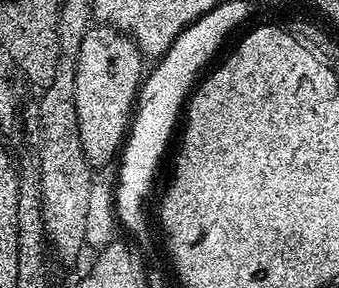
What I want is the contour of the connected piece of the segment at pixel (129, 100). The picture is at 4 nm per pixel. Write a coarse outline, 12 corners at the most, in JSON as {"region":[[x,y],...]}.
{"region":[[93,24],[76,56],[82,151],[99,167],[121,152],[145,58]]}

